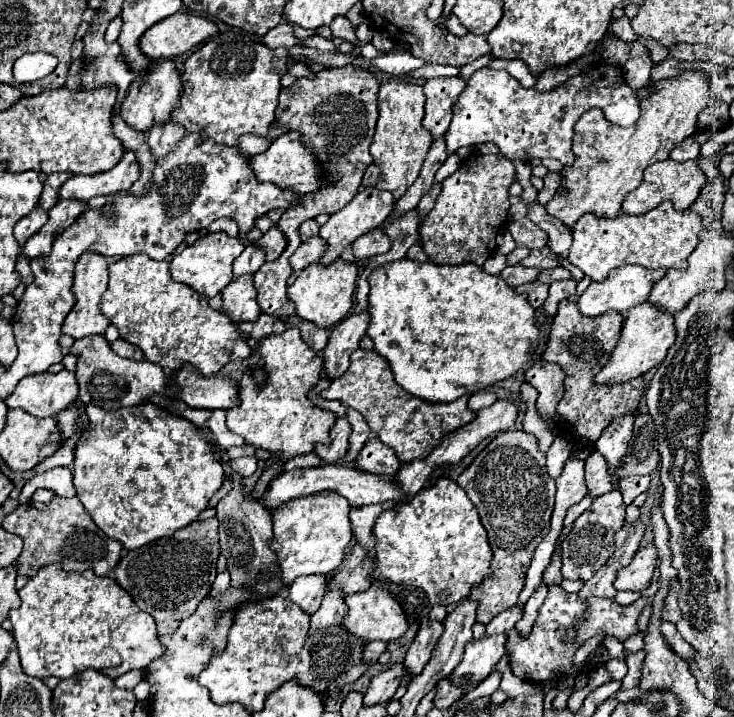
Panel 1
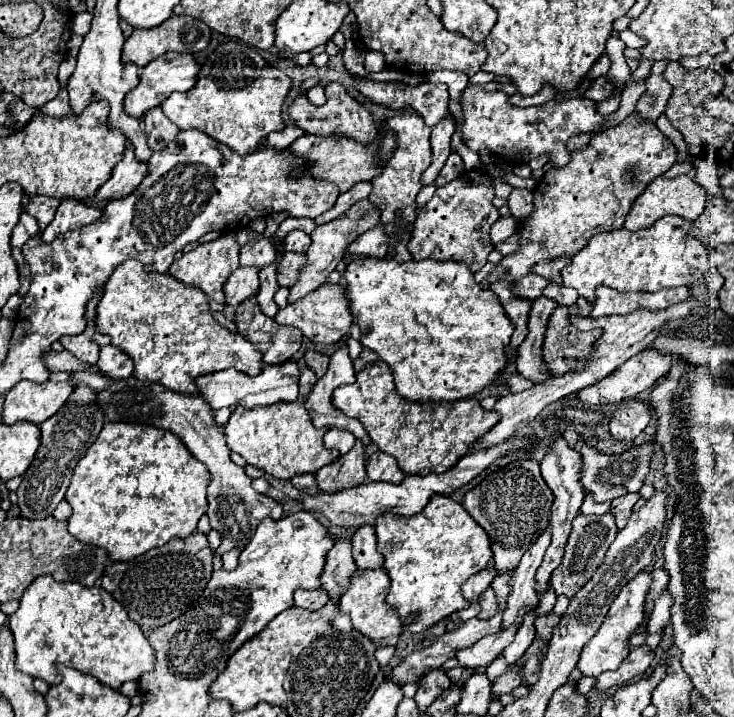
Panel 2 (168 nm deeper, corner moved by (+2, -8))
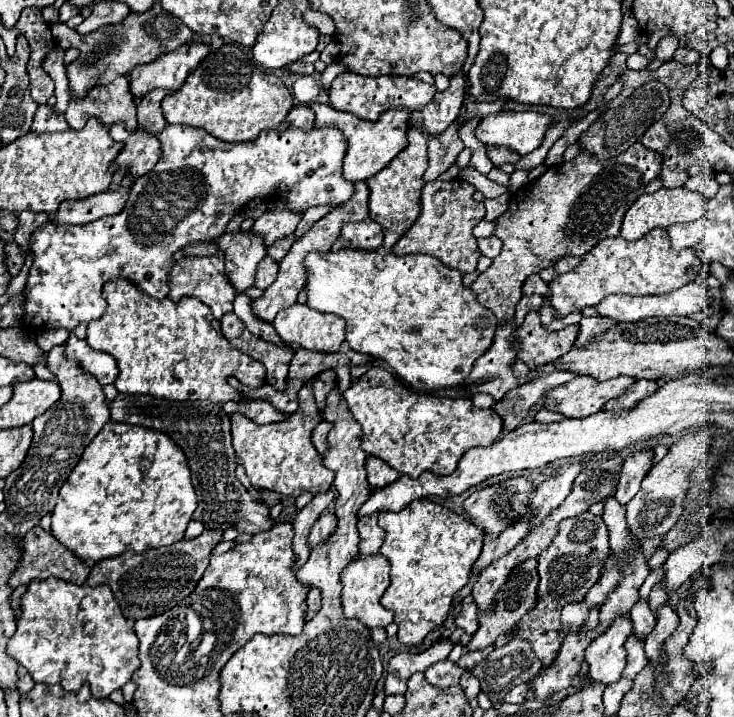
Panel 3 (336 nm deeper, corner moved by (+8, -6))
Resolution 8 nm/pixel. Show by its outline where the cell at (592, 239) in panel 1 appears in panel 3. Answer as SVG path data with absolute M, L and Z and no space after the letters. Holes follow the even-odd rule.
M664 228L650 230L644 238L634 242L624 240L622 236L606 238L600 246L594 246L584 258L584 262L550 282L550 304L556 318L564 318L574 310L600 304L602 298L610 294L630 294L630 296L648 296L648 294L666 294L674 292L692 280L696 280L700 268L704 266L696 252L684 248L680 252L672 250L668 232Z

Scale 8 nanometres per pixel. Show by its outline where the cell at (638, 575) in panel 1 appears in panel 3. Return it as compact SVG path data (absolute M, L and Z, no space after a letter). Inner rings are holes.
M620 616L612 626L598 636L586 650L586 662L590 666L590 678L598 684L612 684L620 680L626 662L624 642L632 632L632 622L628 616Z

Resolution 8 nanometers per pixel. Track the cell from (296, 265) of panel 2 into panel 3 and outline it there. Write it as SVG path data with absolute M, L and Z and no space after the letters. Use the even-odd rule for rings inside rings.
M264 258L258 268L256 268L256 280L254 280L254 286L264 290L268 288L274 280L276 280L276 274L278 274L278 264L272 260L272 258Z

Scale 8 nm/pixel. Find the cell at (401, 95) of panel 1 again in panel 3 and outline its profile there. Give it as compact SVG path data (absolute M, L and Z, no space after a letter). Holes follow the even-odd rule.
M408 128L408 146L380 174L366 180L370 188L370 218L382 226L384 232L382 246L386 250L392 250L398 238L402 238L408 232L408 228L416 222L420 214L420 192L424 186L422 176L426 168L428 168L426 136L416 128Z

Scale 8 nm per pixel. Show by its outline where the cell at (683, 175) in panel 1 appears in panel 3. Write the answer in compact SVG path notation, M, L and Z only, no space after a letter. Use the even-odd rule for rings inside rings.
M660 188L654 194L642 194L632 204L632 208L624 216L620 236L626 238L626 240L638 240L644 234L648 234L652 228L668 228L668 226L678 224L678 222L680 224L694 222L694 220L702 218L704 214L706 214L706 200L698 192L692 192L692 190L686 190L686 188L672 188L672 190Z

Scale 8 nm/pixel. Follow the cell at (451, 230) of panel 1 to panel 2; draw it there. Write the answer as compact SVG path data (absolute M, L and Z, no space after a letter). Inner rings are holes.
M486 170L464 172L460 178L438 188L416 218L412 238L408 242L408 250L414 260L454 260L464 262L472 272L478 272L488 262L488 254L492 250L490 226L500 218L498 208L492 204L494 198L494 182Z

